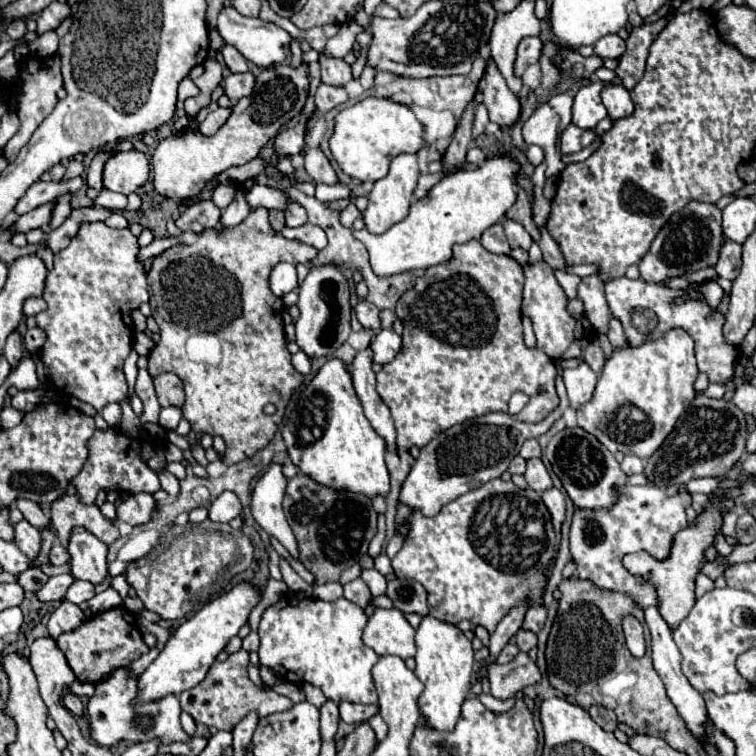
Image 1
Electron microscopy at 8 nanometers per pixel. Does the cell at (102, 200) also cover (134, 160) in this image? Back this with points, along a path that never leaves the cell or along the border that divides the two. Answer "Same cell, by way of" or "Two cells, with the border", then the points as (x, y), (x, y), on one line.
Two cells, with the border (104, 188), (109, 189), (110, 191), (124, 193), (124, 195), (127, 196)

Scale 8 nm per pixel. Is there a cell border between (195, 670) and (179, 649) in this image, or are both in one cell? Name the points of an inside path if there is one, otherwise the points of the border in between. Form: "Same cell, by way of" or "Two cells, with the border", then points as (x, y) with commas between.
Same cell, by way of (189, 660)

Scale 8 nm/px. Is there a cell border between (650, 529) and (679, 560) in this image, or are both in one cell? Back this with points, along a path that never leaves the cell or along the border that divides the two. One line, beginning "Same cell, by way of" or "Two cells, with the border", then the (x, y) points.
Two cells, with the border (623, 558), (626, 555), (642, 550), (654, 559), (664, 562), (671, 555), (675, 536), (690, 524)

